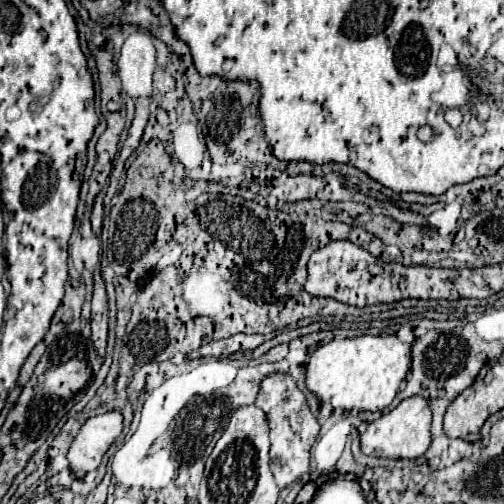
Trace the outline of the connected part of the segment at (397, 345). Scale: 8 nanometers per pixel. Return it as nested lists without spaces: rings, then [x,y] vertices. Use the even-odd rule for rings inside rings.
[[[394,333],[338,339],[312,353],[306,365],[306,385],[322,403],[330,403],[332,407],[346,411],[384,411],[406,379],[410,363],[410,343],[402,343]]]

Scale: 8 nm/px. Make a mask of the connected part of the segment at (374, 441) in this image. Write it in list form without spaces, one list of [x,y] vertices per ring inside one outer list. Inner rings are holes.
[[[420,395],[408,397],[394,411],[382,415],[380,419],[368,425],[368,431],[360,437],[362,453],[370,457],[388,457],[388,459],[420,457],[426,453],[426,449],[432,443],[430,423],[432,423],[432,411],[430,411],[428,401]]]

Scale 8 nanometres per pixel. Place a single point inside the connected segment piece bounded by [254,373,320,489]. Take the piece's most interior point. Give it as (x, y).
(293, 428)

